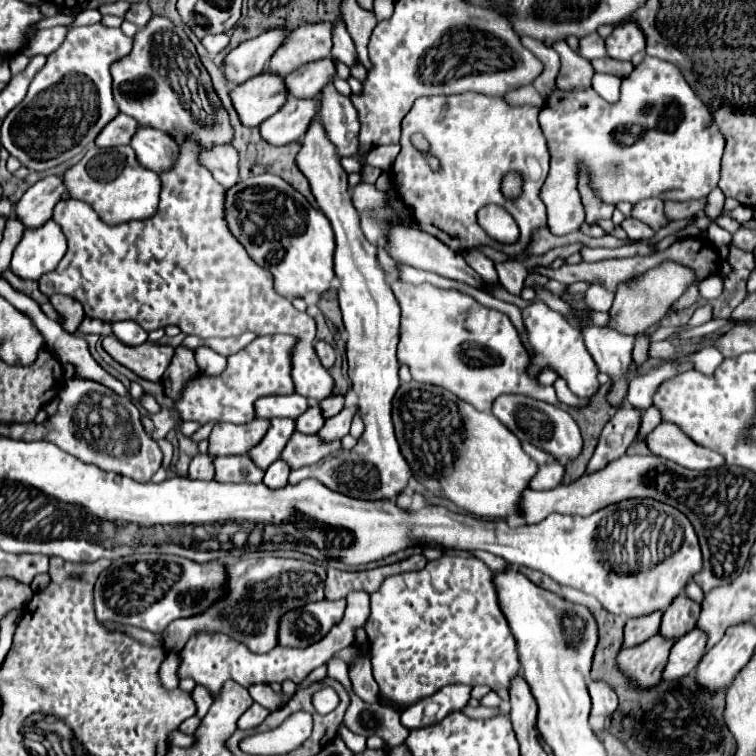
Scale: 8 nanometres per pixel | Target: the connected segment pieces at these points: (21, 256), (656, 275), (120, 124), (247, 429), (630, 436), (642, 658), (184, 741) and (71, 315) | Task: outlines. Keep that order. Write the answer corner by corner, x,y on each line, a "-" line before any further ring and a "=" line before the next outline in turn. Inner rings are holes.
51,219
39,229
27,229
19,247
13,251
11,271
19,279
39,281
41,275
55,271
67,251
65,235
=
663,263
655,269
651,269
629,281
619,285
619,291
615,293
615,301
613,307
609,311
609,325
607,327
615,327
615,331
619,331
621,335
641,335
645,333
651,325
655,325
667,315
669,307
673,301
677,301
681,297
681,293
685,291
685,287
693,281
691,269
675,265
675,263
=
119,113
113,121
109,121
103,131
97,135
95,145
97,147
119,147
119,145
127,145
131,141
131,137
137,131
137,123
135,119
131,119
129,115
=
253,419
245,425
219,423
209,435
209,453
211,455
245,455
255,447
269,429
267,419
=
621,407
603,427
603,433
599,437
599,445
587,465
587,475
595,473
603,467
607,467
611,461
625,455
629,443
635,439
639,429
641,411
633,407
=
655,635
637,647
621,649
615,659
617,669
637,689
647,691
651,685
661,681
661,671
667,661
671,645
673,641
667,641
661,635
=
176,729
169,733
169,739
167,739
167,741
169,741
169,745
189,747
189,745
192,745
193,741
195,741
195,737
184,734
179,729
-
171,737
173,737
173,739
171,739
=
51,295
51,303
53,303
53,307
65,317
65,325
63,325
63,329
67,331
67,333
73,333
75,329
77,329
77,325
81,323
81,319
83,319
83,307
75,301
75,299
71,299
71,297
67,297
67,295

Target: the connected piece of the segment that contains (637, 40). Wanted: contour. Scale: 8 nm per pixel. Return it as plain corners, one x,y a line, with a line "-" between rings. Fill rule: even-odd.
625,19
623,23
613,27
613,33
605,39
607,55
619,61
629,61
635,53
645,49
643,31
639,31
633,19

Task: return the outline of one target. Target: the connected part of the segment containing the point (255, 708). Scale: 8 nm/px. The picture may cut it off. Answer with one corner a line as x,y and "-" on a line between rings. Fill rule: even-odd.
253,703
253,705
241,715
237,727
239,727
239,729
255,729
255,727
259,727
259,725
265,721
267,715
269,715
269,709
261,707
259,703

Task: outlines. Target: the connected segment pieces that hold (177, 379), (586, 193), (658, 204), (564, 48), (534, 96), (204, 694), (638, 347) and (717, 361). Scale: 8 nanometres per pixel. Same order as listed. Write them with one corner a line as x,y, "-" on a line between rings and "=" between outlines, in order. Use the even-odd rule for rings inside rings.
177,347
175,357
165,375
167,397
177,397
179,389
183,389
183,383
187,383
187,379
191,379
195,375
195,371
199,371
199,369
197,369
193,351
185,349
185,347
=
581,169
581,179
579,179
579,193
585,207
585,222
594,224
599,220
611,219
615,206
606,204
593,197
591,189
587,187
587,173
=
643,199
643,201
635,203
631,215
635,219
647,223
655,233
669,225
669,219
663,213
663,201
661,199
=
565,41
555,43
553,49
561,57
561,71
557,75
557,87
563,91
571,91
575,87
589,87
591,77
595,73
591,63
587,63
587,59
573,53
=
533,85
521,87
517,91
509,91
509,95
505,97
507,105
535,105
541,107
543,105
543,97
539,95
539,91
=
197,685
195,689
193,689
193,699
195,699
195,707
197,707
197,717
205,717
205,713
207,713
207,709
211,707
211,703
213,703
213,699
211,699
211,695
209,695
209,691
205,689
205,687
201,687
201,685
=
641,335
637,341
635,341
635,353
633,353
633,361
637,365
645,363
649,359
649,341
=
707,347
703,351
699,351
699,353
679,357
675,363
691,363
695,371
699,371
703,375
713,375
713,371
723,363
723,355
715,347

